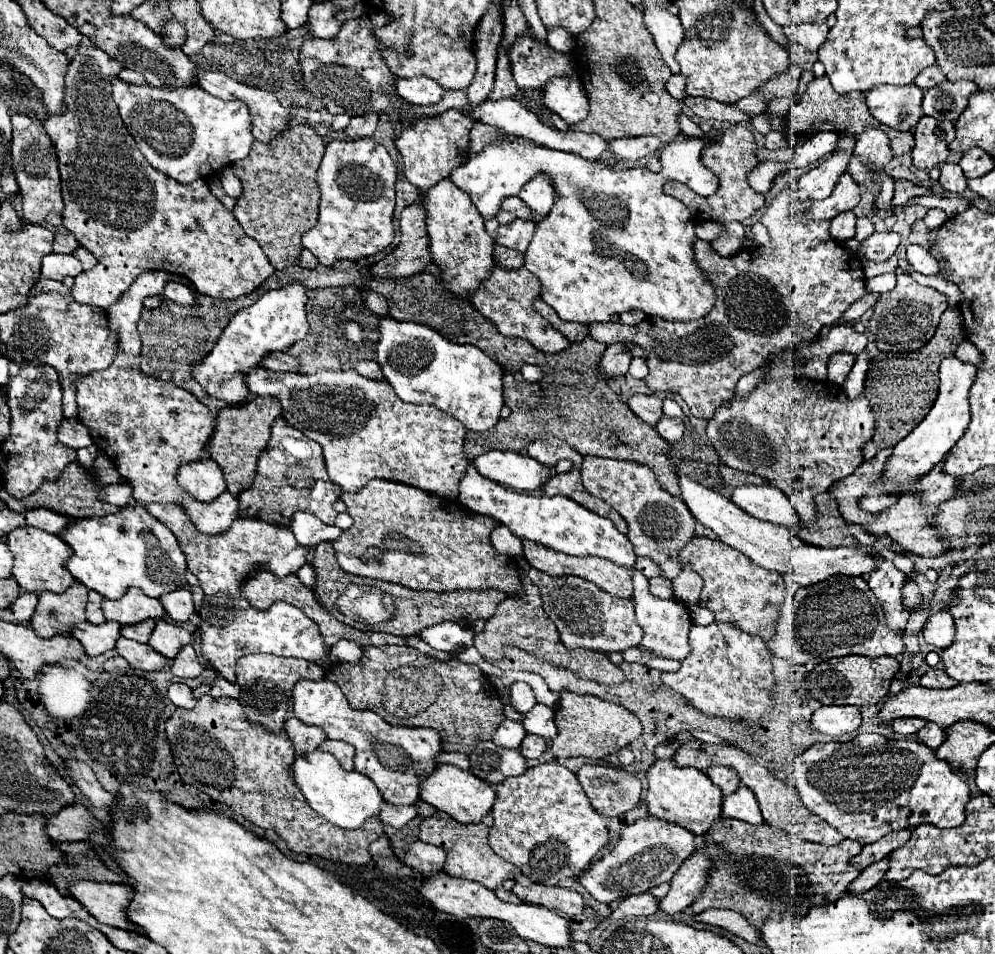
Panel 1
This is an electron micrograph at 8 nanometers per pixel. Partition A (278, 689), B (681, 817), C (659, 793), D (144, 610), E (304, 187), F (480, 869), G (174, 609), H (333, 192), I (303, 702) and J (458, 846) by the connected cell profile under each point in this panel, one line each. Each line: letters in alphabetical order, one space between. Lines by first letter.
A
B C
D
E
F J
G
H
I

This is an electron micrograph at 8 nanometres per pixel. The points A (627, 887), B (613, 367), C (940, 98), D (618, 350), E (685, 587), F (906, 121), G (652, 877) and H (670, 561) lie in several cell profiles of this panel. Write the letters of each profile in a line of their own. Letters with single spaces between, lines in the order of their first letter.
A G
B D
C
E
F
H

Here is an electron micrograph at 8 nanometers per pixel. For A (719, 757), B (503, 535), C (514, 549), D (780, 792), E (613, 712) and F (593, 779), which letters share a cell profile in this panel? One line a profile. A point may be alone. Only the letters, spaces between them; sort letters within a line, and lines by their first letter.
A D
B C
E
F

